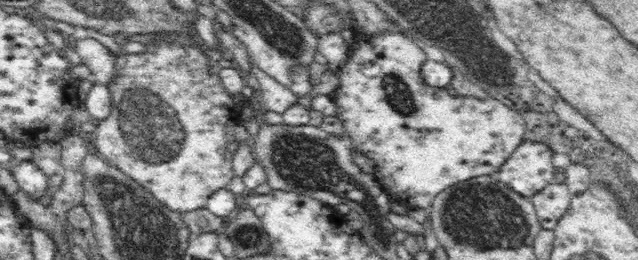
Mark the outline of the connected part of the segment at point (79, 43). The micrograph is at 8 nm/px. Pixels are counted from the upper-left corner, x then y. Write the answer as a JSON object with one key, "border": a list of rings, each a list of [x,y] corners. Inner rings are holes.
{"border":[[[76,38],[74,50],[80,54],[84,64],[96,72],[98,84],[110,84],[116,74],[116,56],[110,56],[110,50],[94,38]]]}

